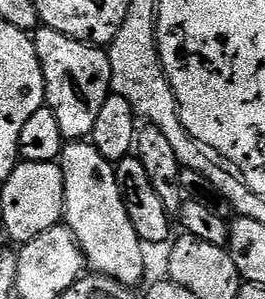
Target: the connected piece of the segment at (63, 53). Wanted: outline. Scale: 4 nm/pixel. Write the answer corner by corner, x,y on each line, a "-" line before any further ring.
46,27
36,29
33,40
43,68
45,105
46,108
55,110
64,142
90,138
97,117
107,97
112,94
113,61
108,50
97,45
88,45
86,41
78,41
61,31
53,31

